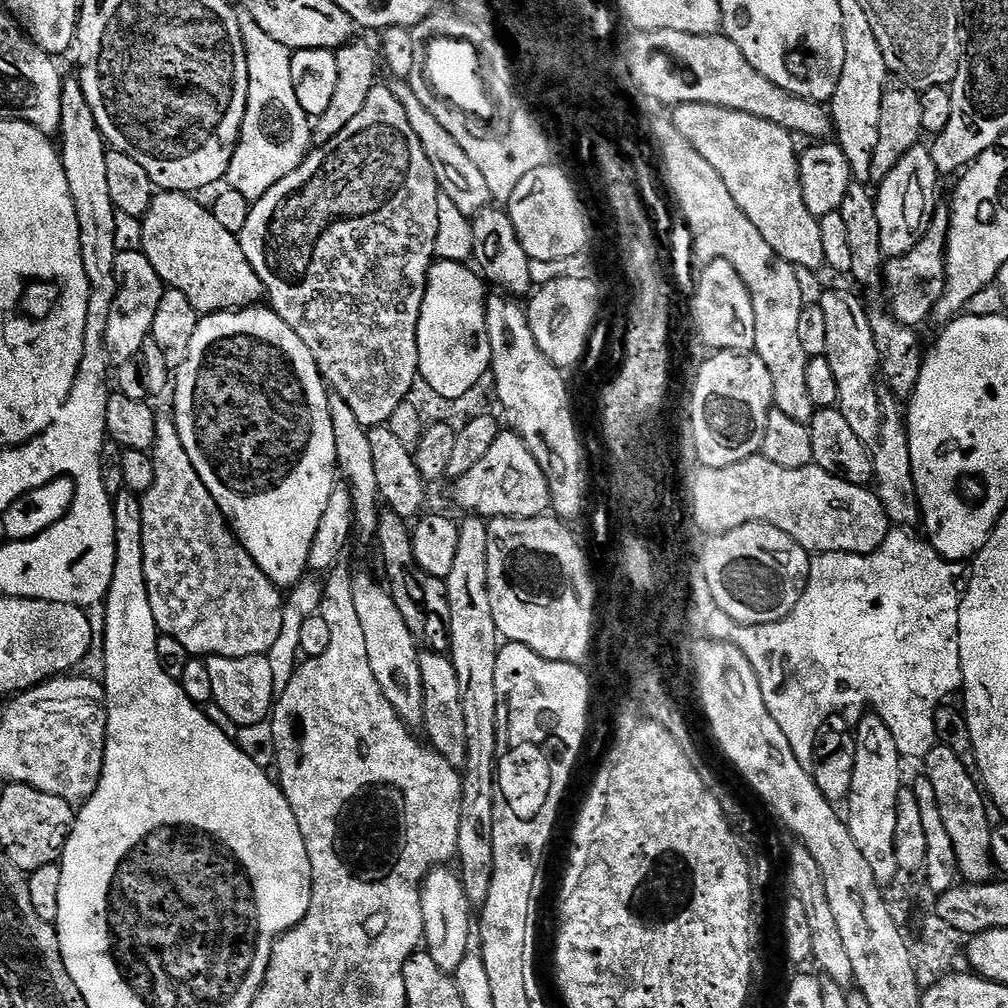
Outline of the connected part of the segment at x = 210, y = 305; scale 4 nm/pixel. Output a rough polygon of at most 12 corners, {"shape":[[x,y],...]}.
{"shape":[[153,195],[142,251],[197,312],[265,299],[237,233]]}

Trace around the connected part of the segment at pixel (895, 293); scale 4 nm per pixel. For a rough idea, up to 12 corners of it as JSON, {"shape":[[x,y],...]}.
{"shape":[[936,209],[914,250],[889,259],[890,311],[916,328],[944,293],[952,213]]}

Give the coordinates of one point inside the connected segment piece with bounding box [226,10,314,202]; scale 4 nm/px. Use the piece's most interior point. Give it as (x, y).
(276, 135)

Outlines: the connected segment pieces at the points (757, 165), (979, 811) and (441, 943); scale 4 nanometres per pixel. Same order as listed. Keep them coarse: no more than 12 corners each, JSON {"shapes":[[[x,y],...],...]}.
{"shapes":[[[677,104],[682,130],[772,251],[825,267],[782,126]],[[942,743],[923,757],[969,884],[989,883],[994,824],[977,777]],[[433,868],[420,897],[423,947],[455,974],[474,944],[459,875]]]}

